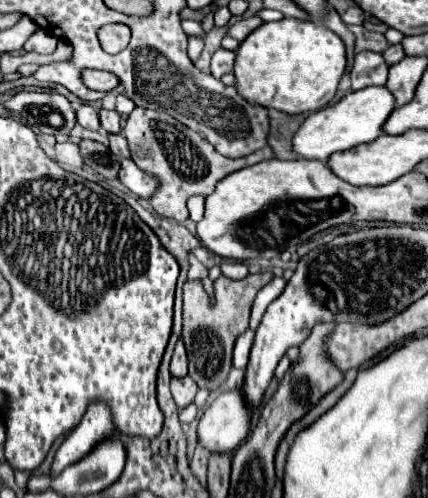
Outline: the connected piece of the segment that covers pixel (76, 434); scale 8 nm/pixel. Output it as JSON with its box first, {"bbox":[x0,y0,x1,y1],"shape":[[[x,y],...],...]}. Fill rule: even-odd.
{"bbox":[51,402,115,476],"shape":[[[103,402],[91,404],[79,426],[73,428],[71,434],[59,446],[51,464],[51,476],[57,476],[59,472],[63,472],[63,468],[81,460],[93,450],[99,440],[103,440],[111,432],[115,432],[115,424],[111,420],[109,408]]]}

